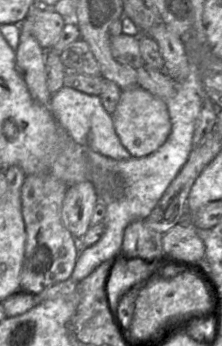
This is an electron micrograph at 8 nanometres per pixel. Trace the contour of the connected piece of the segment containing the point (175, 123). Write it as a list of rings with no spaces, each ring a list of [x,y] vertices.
[[[190,59],[188,76],[177,84],[177,91],[173,98],[167,101],[171,120],[171,133],[166,142],[152,154],[123,160],[112,160],[89,147],[87,154],[91,161],[101,168],[118,173],[124,181],[123,194],[117,199],[107,203],[107,212],[104,218],[105,232],[100,240],[88,248],[80,247],[75,269],[70,277],[76,282],[81,282],[105,261],[116,262],[119,257],[124,240],[126,228],[134,221],[144,220],[154,210],[171,182],[186,164],[193,150],[193,136],[196,120],[203,106],[206,93],[203,89],[201,73],[197,65]]]

